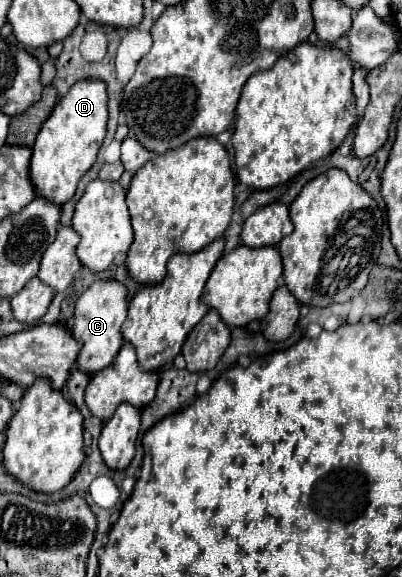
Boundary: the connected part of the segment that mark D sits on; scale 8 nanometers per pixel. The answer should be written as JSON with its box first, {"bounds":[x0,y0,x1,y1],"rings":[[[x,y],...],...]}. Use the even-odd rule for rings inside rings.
{"bounds":[30,79,108,205],"rings":[[[82,79],[56,103],[54,113],[42,125],[32,147],[30,177],[38,195],[64,205],[76,193],[80,177],[96,163],[98,149],[106,137],[108,91],[100,79]]]}

